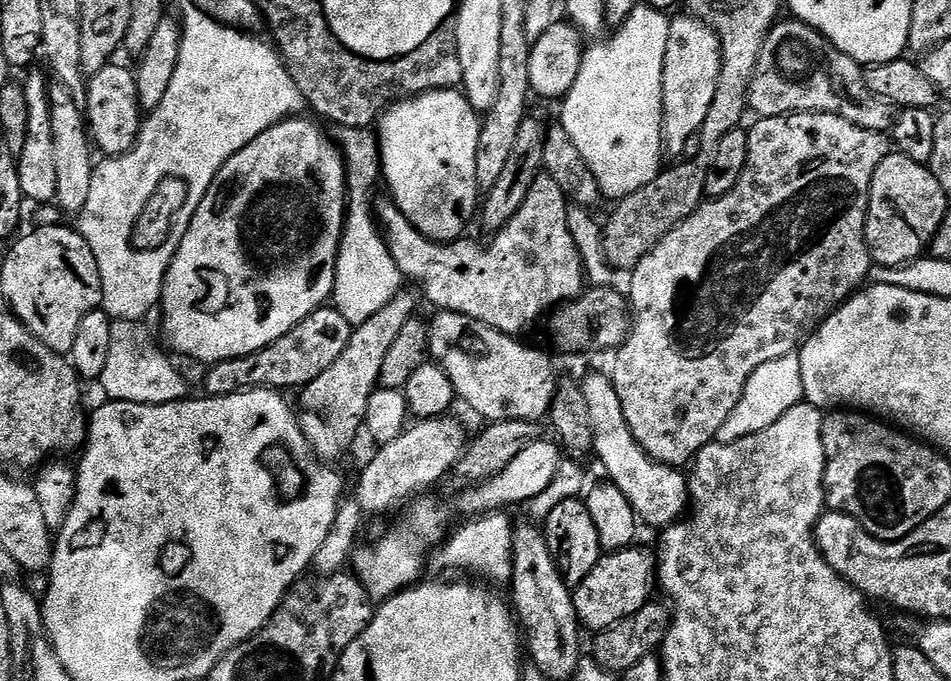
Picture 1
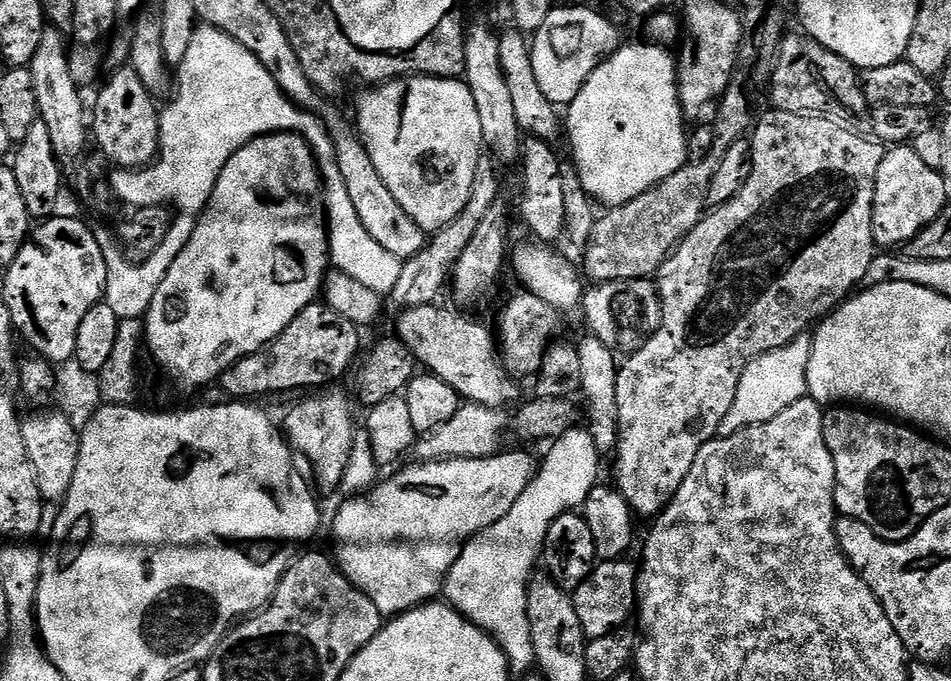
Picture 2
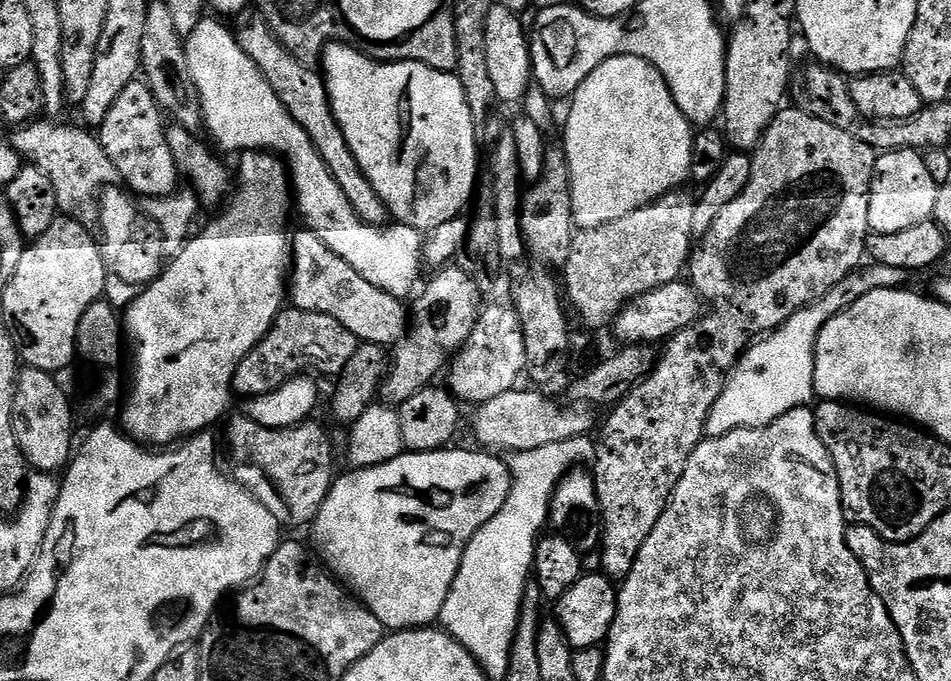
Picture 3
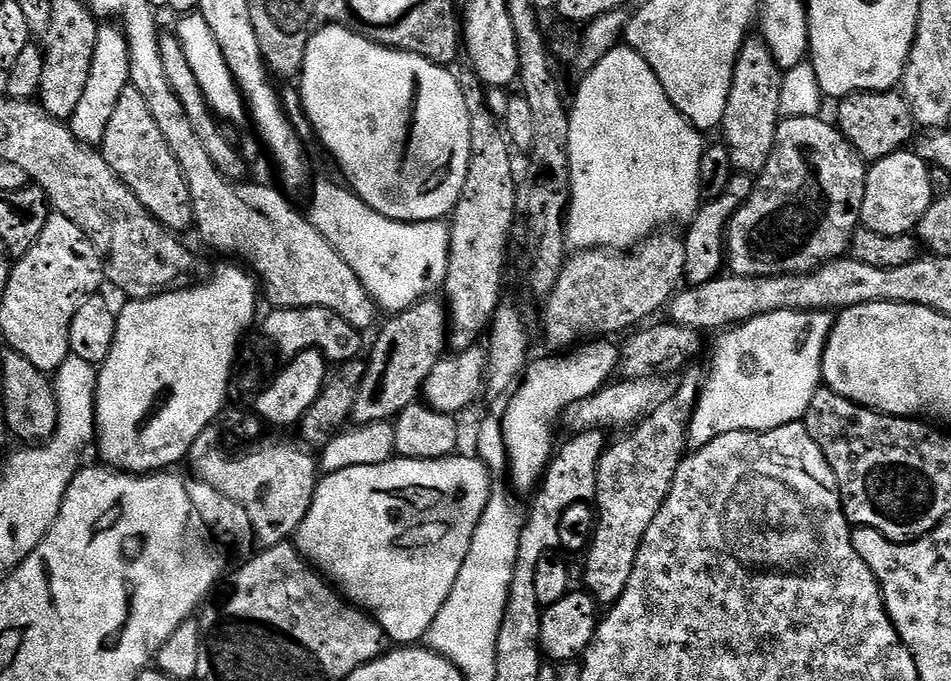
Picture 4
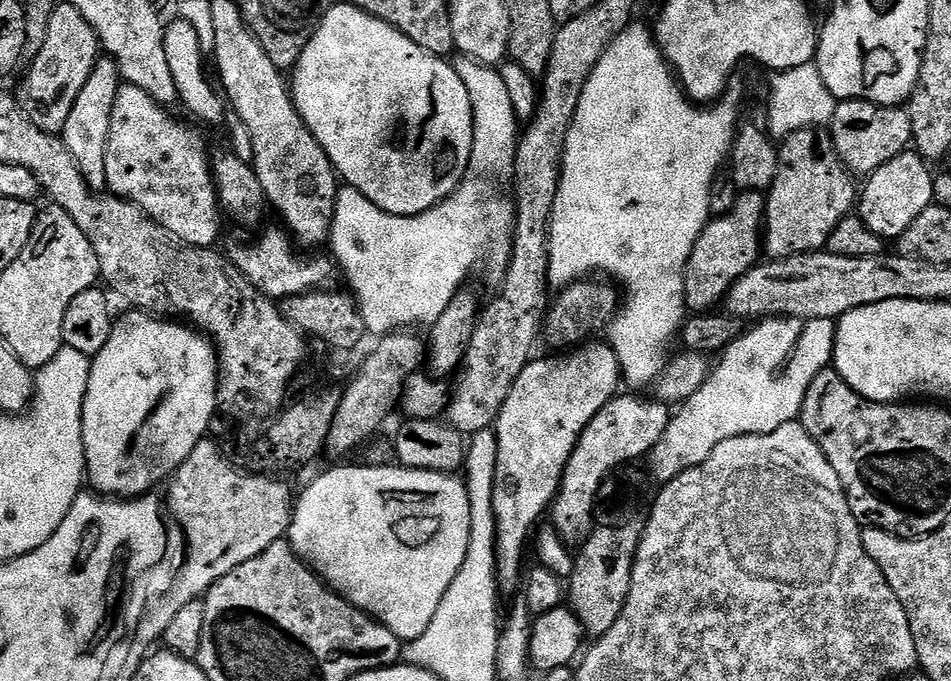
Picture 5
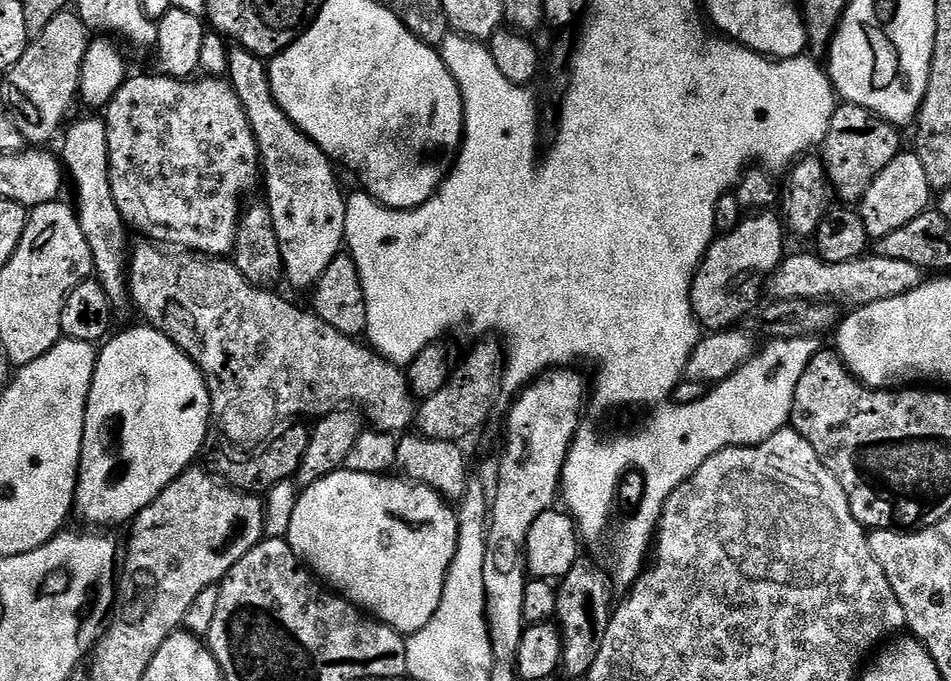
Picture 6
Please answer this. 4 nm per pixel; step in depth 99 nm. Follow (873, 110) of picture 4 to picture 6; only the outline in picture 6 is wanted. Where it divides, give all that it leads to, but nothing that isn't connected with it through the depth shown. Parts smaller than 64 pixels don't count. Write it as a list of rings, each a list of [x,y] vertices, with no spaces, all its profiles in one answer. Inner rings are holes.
[[[844,102],[837,107],[832,119],[832,129],[822,145],[822,159],[824,169],[828,171],[828,182],[832,186],[833,193],[839,199],[841,196],[844,199],[841,201],[845,205],[855,205],[866,194],[866,190],[870,190],[870,182],[874,182],[874,178],[878,178],[878,174],[882,174],[882,170],[886,170],[886,166],[890,166],[890,162],[894,162],[894,158],[900,155],[902,145],[900,145],[900,136],[896,132],[899,132],[897,125],[891,124],[862,106]]]

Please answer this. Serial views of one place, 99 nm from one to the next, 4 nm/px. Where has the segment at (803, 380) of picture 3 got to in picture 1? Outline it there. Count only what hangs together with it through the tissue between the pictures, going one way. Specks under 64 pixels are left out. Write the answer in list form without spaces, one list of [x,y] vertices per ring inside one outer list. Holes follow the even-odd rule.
[[[799,355],[783,356],[774,362],[766,362],[758,366],[746,382],[740,404],[726,418],[719,434],[721,441],[741,440],[750,434],[758,434],[758,430],[766,430],[766,426],[774,426],[786,410],[804,400],[804,387],[802,386],[802,366]]]

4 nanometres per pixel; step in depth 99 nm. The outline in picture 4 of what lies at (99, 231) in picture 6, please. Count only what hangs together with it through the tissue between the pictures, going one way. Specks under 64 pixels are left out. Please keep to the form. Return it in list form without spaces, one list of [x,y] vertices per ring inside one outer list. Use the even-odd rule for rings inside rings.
[[[101,25],[97,32],[90,74],[82,98],[79,99],[72,116],[66,121],[68,129],[74,134],[74,138],[78,138],[78,142],[89,146],[103,145],[106,126],[110,126],[110,117],[114,115],[114,109],[118,106],[118,98],[122,98],[122,90],[129,88],[131,83],[128,40],[117,25]]]

